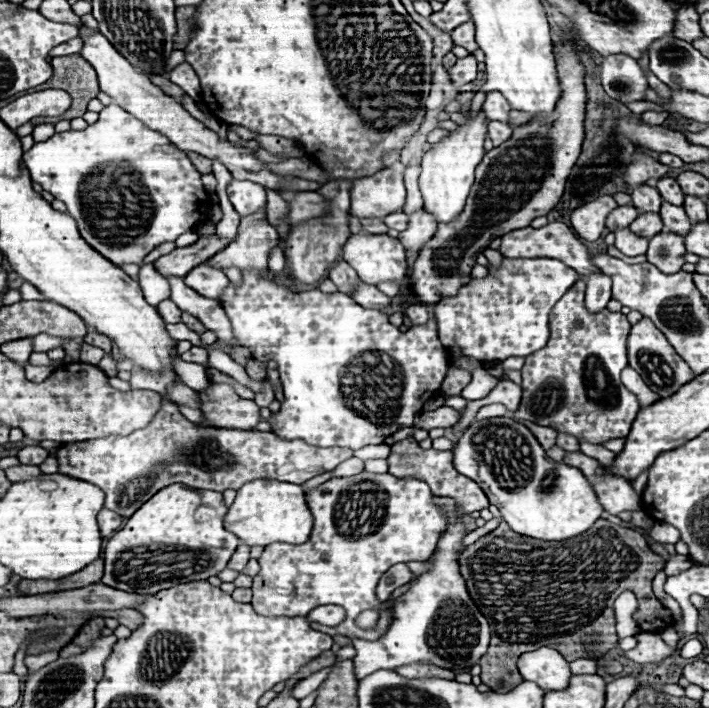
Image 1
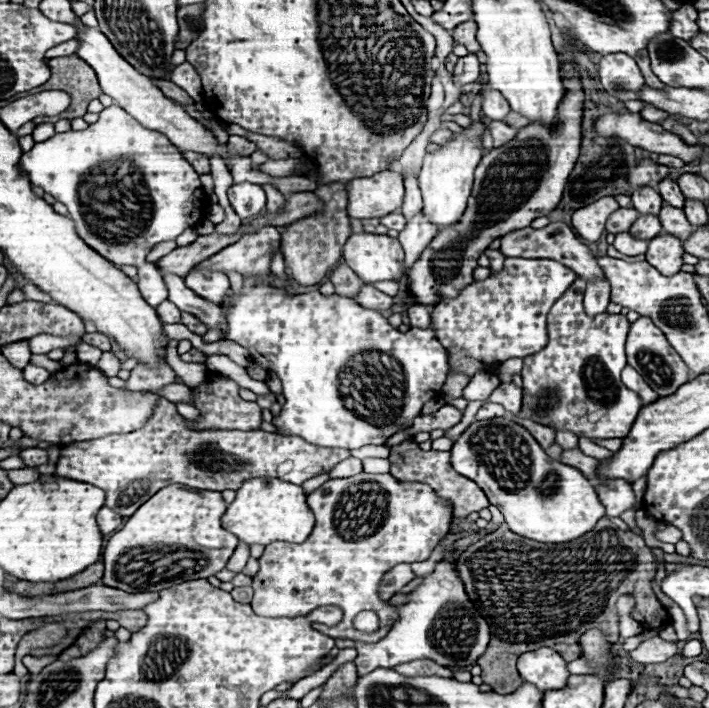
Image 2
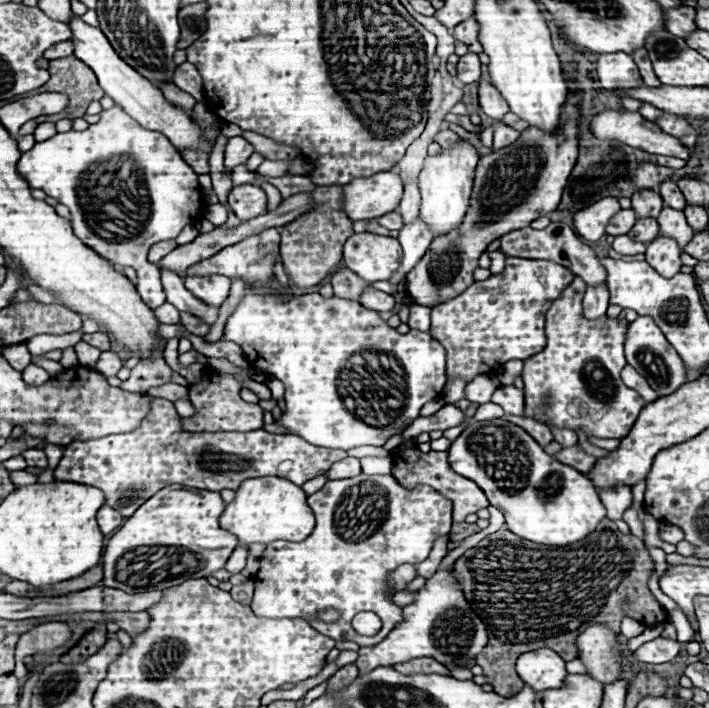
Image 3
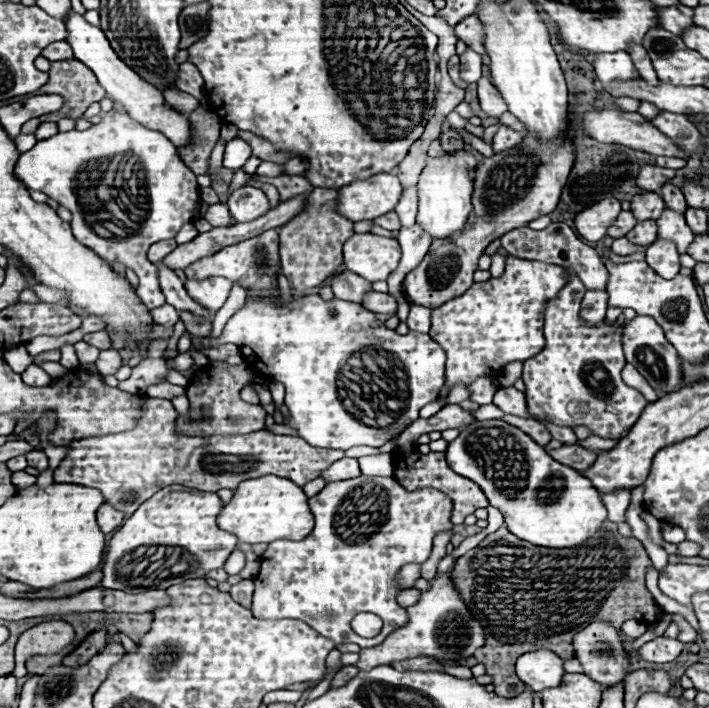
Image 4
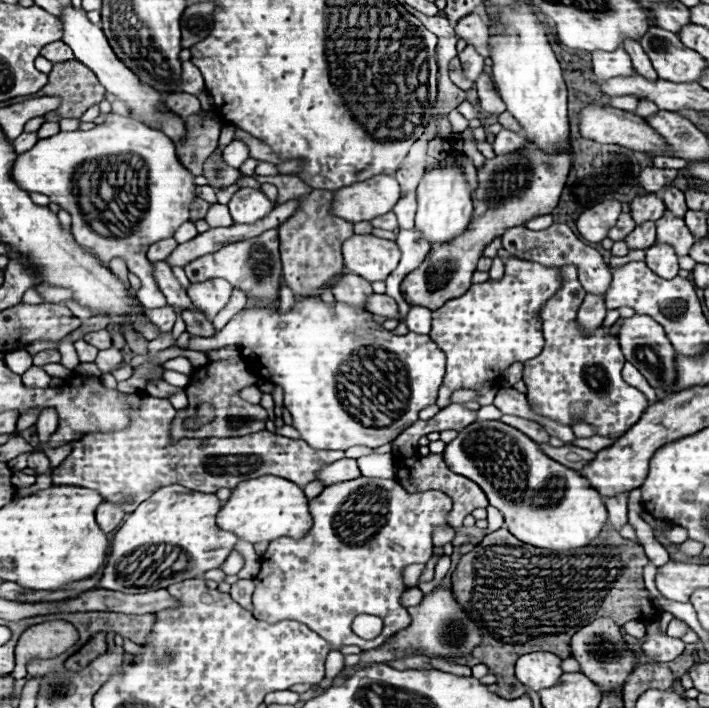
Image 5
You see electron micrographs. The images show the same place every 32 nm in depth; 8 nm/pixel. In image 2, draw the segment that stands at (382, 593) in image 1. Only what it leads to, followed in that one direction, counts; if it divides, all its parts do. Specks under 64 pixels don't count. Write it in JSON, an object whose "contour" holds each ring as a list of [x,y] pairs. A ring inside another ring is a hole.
{"contour":[[[398,564],[396,568],[392,568],[382,582],[380,594],[384,600],[388,600],[392,594],[396,594],[400,588],[404,588],[410,580],[414,580],[414,572],[410,568],[410,564]]]}

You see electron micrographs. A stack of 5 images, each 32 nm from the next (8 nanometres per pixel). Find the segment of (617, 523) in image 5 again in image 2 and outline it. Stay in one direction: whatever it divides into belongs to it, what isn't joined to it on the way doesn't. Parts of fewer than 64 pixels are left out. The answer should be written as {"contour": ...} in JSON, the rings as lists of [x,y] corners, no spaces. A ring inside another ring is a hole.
{"contour":[[[612,480],[604,486],[596,486],[596,492],[610,518],[618,518],[624,510],[634,508],[636,500],[634,500],[632,486],[624,484],[624,480],[616,480],[616,482]]]}

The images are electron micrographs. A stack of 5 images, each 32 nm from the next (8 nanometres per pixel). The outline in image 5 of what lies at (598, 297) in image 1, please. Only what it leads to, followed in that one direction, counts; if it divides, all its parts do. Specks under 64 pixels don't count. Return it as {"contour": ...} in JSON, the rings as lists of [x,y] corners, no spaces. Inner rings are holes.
{"contour":[[[586,294],[580,310],[578,310],[578,328],[582,328],[586,334],[592,334],[596,328],[602,326],[602,320],[606,316],[604,308],[604,296]]]}

